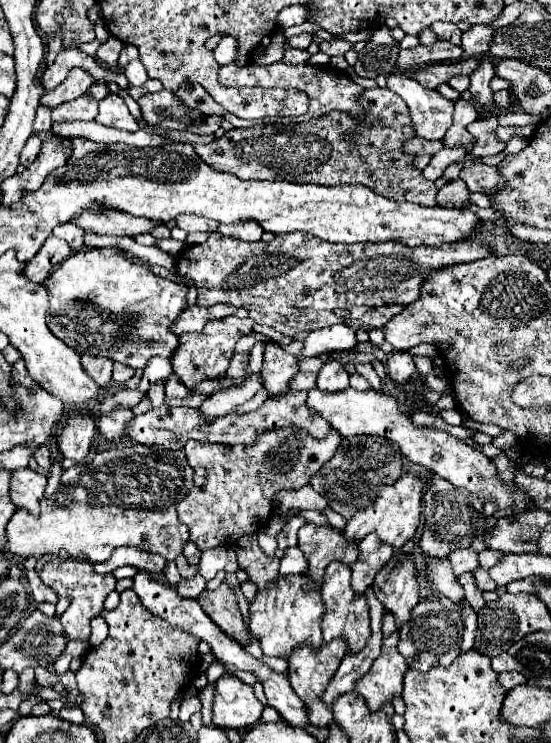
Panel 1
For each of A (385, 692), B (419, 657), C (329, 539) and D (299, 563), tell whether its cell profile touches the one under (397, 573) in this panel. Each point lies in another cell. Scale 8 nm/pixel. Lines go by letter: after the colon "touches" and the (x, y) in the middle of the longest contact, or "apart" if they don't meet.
A: touches (394, 619)
B: touches (410, 615)
C: apart
D: apart

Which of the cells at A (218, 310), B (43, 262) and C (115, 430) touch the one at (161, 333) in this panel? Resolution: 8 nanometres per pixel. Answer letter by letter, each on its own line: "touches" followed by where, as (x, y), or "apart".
A: touches (176, 320)
B: touches (56, 266)
C: apart

